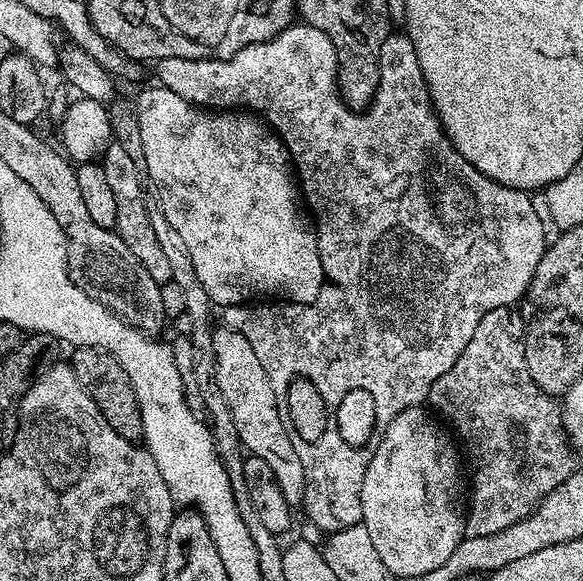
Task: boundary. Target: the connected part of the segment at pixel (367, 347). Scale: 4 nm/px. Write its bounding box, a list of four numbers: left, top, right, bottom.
[156,22,547,534]

